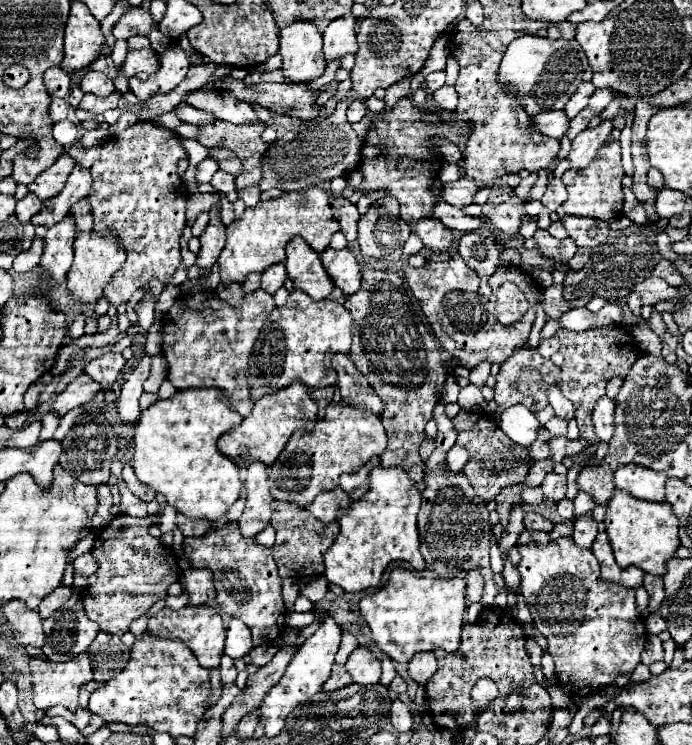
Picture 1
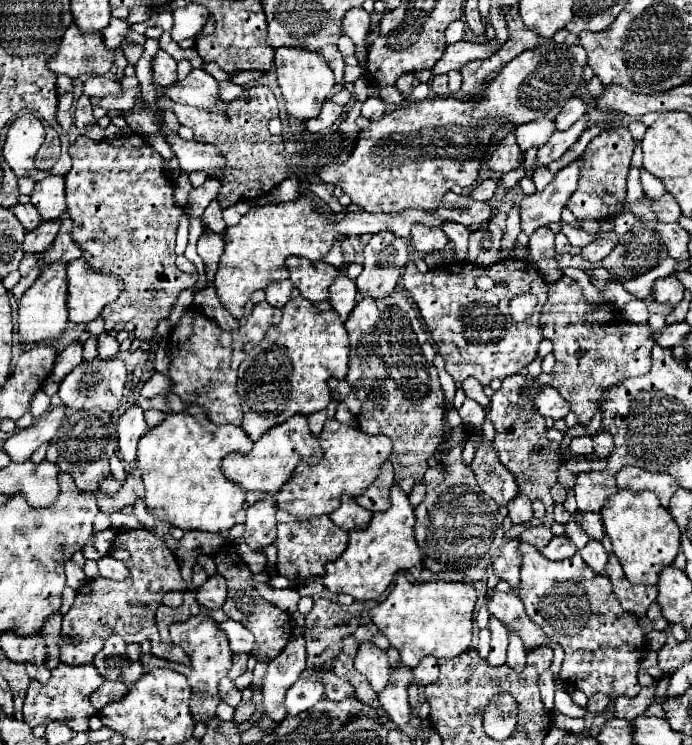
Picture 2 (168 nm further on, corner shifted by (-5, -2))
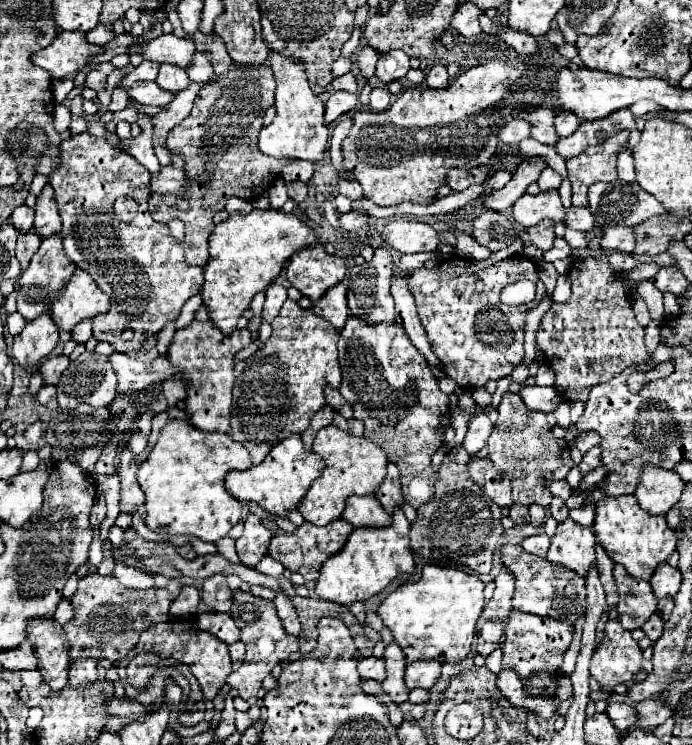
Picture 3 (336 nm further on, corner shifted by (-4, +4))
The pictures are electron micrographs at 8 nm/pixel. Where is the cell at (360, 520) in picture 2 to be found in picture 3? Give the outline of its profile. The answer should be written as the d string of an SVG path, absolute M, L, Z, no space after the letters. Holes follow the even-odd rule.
M374 495L348 497L342 519L354 527L386 527L392 523L392 517L382 509L380 501Z

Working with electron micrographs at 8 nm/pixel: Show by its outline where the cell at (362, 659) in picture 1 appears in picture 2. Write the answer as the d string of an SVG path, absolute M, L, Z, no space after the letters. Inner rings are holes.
M363 643L355 655L355 669L367 677L375 693L381 693L389 681L387 653L373 643Z

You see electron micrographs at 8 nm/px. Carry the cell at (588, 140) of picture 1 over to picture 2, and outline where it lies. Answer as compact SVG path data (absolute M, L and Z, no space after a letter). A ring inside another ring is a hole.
M583 157L575 159L567 167L555 173L553 181L539 193L523 197L521 201L521 229L523 233L531 235L537 227L561 221L561 211L567 199L577 189L579 171L583 165Z

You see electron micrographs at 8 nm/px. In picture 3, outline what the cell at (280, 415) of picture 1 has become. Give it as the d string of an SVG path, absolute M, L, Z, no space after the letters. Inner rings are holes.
M294 435L294 437L286 437L280 445L276 445L260 465L248 471L228 473L226 491L238 501L258 503L264 511L276 517L286 517L290 511L298 509L308 487L316 477L320 477L322 471L324 471L322 457L316 453L308 453L304 449L300 435Z

